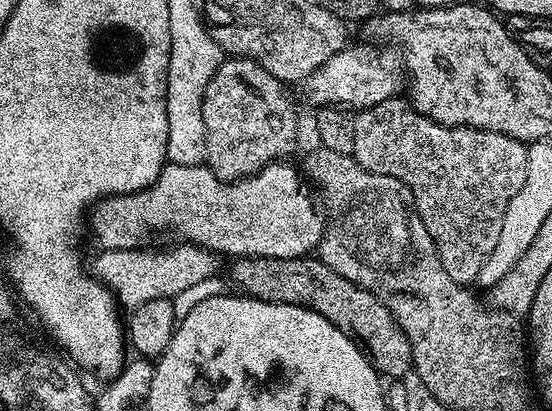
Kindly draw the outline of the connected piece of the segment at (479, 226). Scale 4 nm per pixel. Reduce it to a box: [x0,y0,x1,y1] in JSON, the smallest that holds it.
[353,99,528,285]

